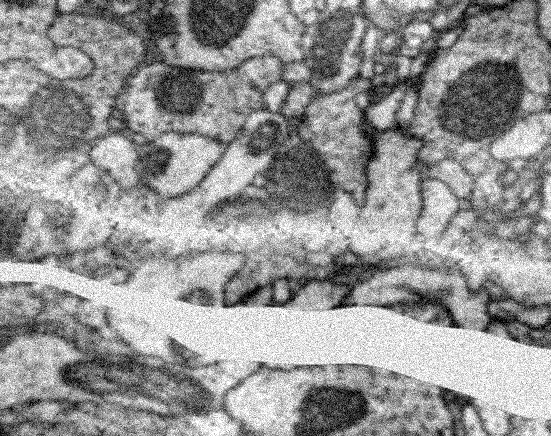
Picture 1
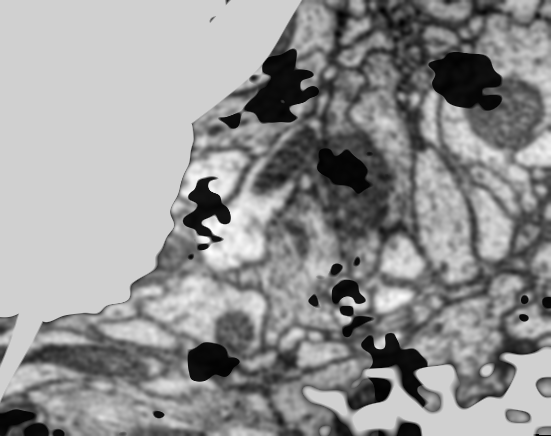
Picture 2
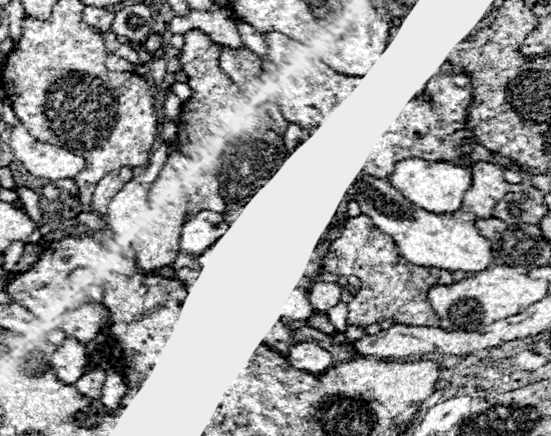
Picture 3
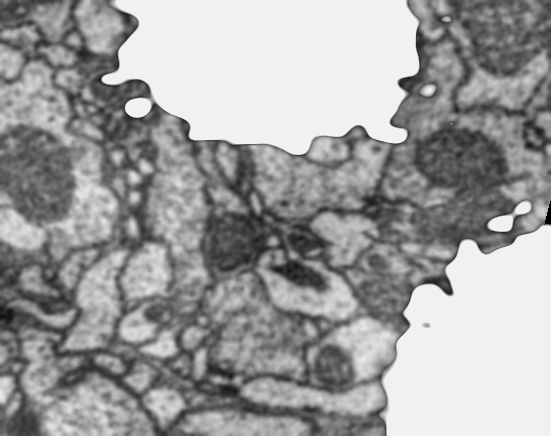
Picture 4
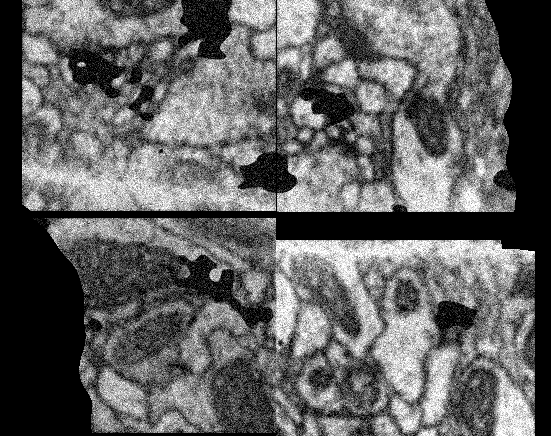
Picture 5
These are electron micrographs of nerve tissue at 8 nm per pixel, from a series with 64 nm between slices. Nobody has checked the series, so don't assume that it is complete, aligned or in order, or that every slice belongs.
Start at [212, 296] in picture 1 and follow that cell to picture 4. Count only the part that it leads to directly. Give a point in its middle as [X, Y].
[368, 349]

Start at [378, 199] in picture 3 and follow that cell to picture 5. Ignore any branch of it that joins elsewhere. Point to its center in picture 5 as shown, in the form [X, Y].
[336, 280]

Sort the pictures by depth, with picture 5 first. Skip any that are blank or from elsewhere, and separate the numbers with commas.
5, 4, 3, 2, 1

